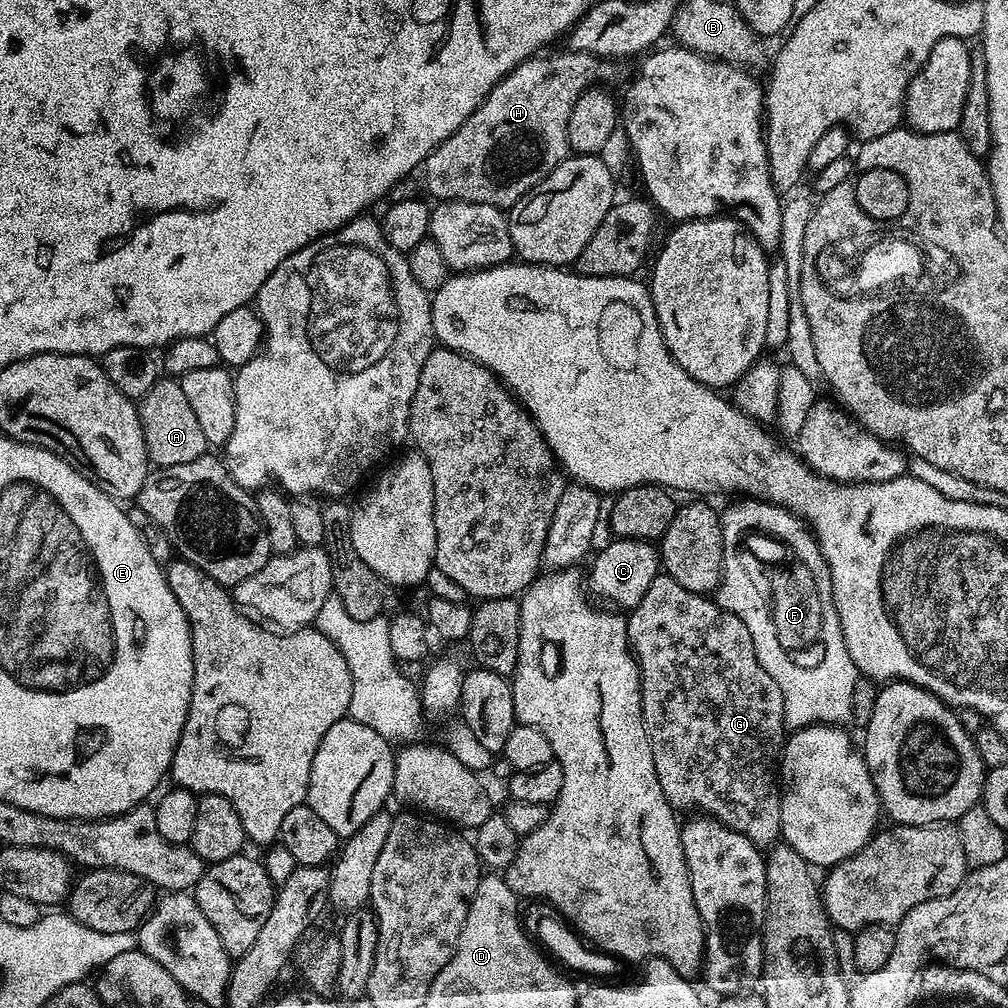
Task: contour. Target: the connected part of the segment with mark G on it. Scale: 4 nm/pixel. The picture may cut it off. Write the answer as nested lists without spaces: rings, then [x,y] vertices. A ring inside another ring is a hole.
[[[659,574],[650,583],[650,588],[638,602],[636,608],[631,609],[626,616],[628,622],[628,647],[636,658],[640,668],[640,701],[642,702],[642,718],[646,726],[646,734],[650,738],[650,750],[654,754],[654,770],[658,774],[658,782],[677,810],[696,808],[697,813],[710,816],[713,820],[722,822],[730,830],[750,838],[750,842],[757,846],[771,846],[781,839],[780,835],[780,794],[781,785],[778,783],[778,757],[781,755],[786,739],[786,725],[784,722],[784,699],[778,684],[758,662],[754,654],[754,644],[746,626],[734,614],[722,610],[715,599],[707,595],[686,590],[686,586],[678,586],[674,578],[666,574]]]

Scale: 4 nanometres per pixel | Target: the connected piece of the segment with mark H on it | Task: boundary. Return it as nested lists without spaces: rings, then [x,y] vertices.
[[[563,50],[557,56],[548,56],[545,60],[541,58],[533,58],[523,60],[512,72],[507,72],[500,81],[493,86],[490,94],[478,106],[478,110],[474,110],[474,114],[470,114],[470,118],[466,118],[466,122],[462,122],[462,126],[458,126],[458,130],[454,130],[454,134],[450,134],[450,138],[446,138],[439,146],[424,159],[422,165],[422,184],[433,196],[433,201],[443,202],[446,200],[465,200],[466,202],[478,202],[479,204],[489,204],[501,210],[511,209],[512,205],[525,199],[528,193],[532,191],[536,185],[543,180],[559,166],[563,160],[567,160],[570,152],[566,147],[568,139],[568,119],[570,118],[570,110],[574,110],[574,102],[578,102],[578,98],[588,88],[593,86],[604,86],[616,76],[616,68],[611,59],[595,56],[593,52],[574,52],[571,50]]]

